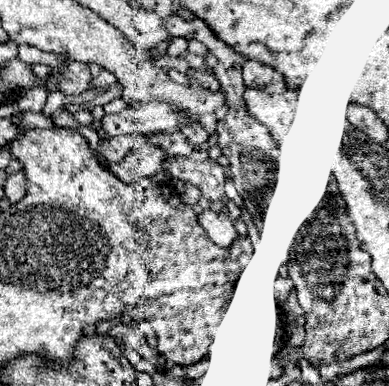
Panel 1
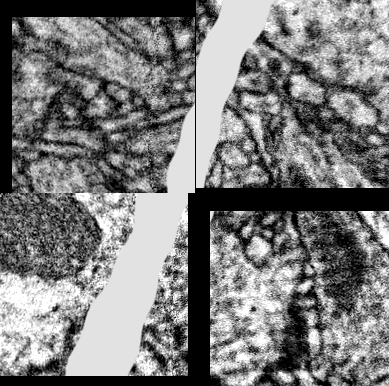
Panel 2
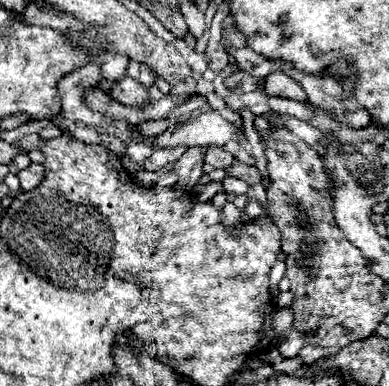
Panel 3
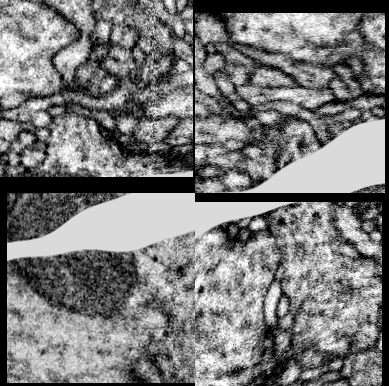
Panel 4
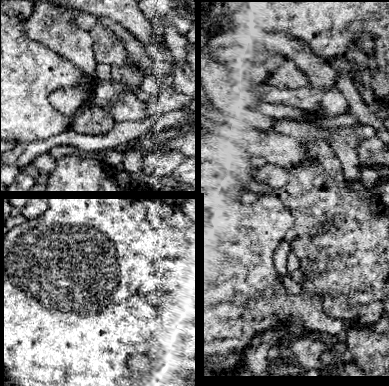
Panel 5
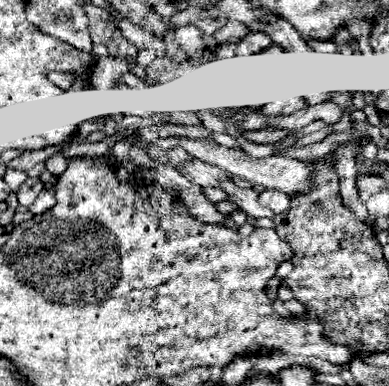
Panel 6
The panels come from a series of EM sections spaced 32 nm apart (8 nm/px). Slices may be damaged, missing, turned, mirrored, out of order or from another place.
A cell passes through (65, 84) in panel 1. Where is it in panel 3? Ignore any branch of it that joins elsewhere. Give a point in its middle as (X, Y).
(130, 93)

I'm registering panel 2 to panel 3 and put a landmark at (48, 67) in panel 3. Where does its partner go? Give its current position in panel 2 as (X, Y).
(38, 92)

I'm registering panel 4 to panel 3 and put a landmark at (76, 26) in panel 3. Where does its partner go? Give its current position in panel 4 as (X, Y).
(66, 0)

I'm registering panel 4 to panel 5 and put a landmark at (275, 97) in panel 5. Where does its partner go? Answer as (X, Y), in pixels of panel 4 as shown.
(259, 95)

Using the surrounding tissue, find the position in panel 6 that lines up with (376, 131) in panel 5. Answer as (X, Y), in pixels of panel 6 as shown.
(373, 139)

